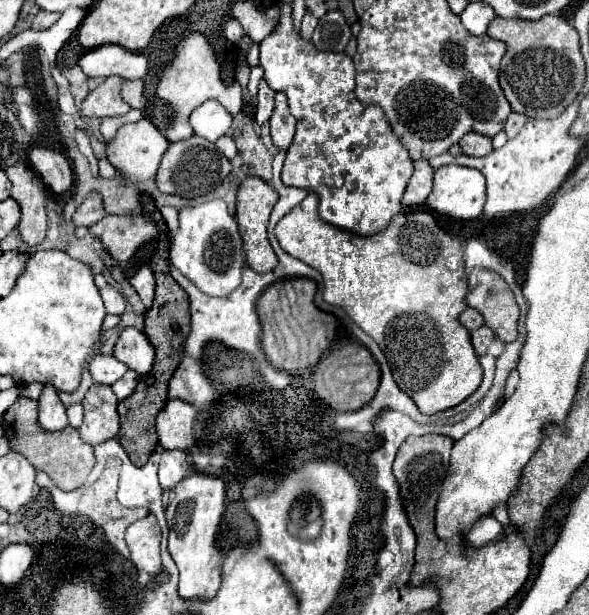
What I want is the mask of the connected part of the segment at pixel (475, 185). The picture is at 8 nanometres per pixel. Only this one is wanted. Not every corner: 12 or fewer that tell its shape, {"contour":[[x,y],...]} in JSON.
{"contour":[[449,164],[435,170],[429,208],[475,220],[485,176]]}

